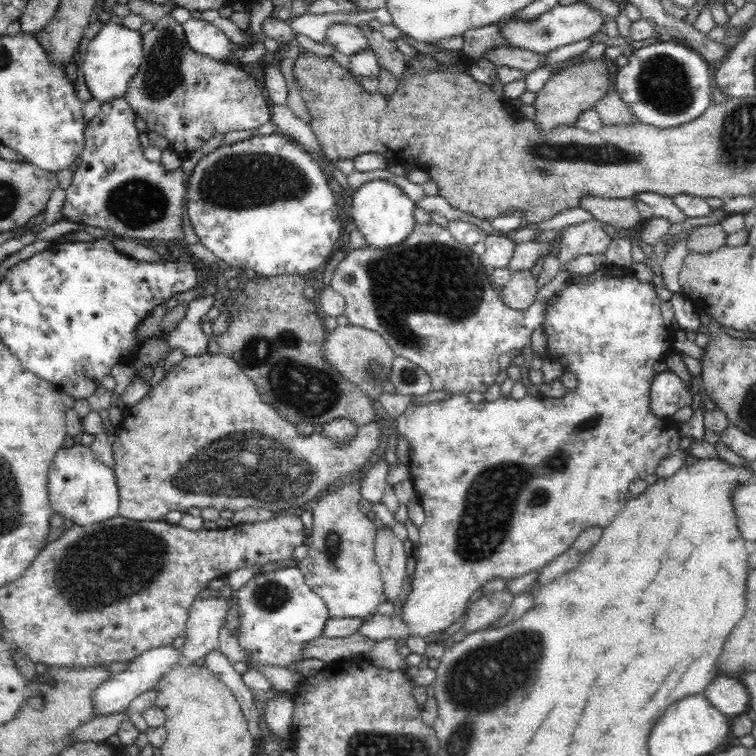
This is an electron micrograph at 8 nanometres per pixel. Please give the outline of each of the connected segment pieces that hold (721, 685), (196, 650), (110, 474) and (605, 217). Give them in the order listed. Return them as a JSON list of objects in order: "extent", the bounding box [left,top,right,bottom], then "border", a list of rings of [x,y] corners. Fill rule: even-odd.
[{"extent":[704,676,750,718],"border":[[[720,676],[714,678],[714,682],[704,690],[704,696],[708,702],[720,710],[728,718],[736,718],[748,712],[750,696],[742,680],[736,680],[732,676]]]},{"extent":[184,592,238,664],"border":[[[234,592],[230,598],[198,598],[192,604],[184,636],[184,656],[190,660],[190,664],[202,664],[202,660],[212,650],[218,650],[218,632],[232,606],[238,606],[238,598]]]},{"extent":[48,444,120,526],"border":[[[82,444],[72,446],[72,450],[60,448],[48,468],[48,502],[54,512],[52,516],[64,518],[74,526],[88,526],[116,518],[120,516],[120,492],[116,474],[110,466],[92,454],[92,448]]]},{"extent":[578,196,642,230],"border":[[[588,196],[588,198],[580,198],[578,204],[582,210],[590,212],[594,216],[594,220],[608,224],[616,230],[620,228],[634,228],[636,224],[642,222],[640,212],[636,208],[636,200],[628,198],[628,200],[606,200],[606,198],[598,198],[598,196]]]}]

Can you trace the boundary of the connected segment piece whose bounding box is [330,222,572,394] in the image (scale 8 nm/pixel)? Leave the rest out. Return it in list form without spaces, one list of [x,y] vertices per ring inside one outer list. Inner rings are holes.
[[[416,222],[412,234],[392,248],[352,248],[352,252],[334,266],[330,288],[344,296],[346,318],[350,326],[376,332],[390,346],[396,358],[404,356],[420,366],[432,378],[434,390],[450,390],[454,394],[484,394],[496,384],[496,378],[502,372],[498,356],[510,354],[512,350],[522,352],[532,342],[532,334],[544,326],[548,314],[546,302],[552,302],[556,296],[560,296],[572,274],[568,270],[558,272],[538,290],[536,304],[528,312],[514,312],[512,308],[504,306],[500,294],[492,286],[490,272],[482,264],[482,256],[456,242],[448,226],[444,228],[436,222]]]

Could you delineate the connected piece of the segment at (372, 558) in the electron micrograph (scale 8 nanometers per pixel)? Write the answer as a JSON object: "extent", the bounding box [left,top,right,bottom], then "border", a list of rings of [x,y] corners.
{"extent":[298,482,384,618],"border":[[[356,482],[346,484],[342,490],[330,492],[318,500],[320,504],[312,510],[314,512],[314,528],[312,528],[312,536],[310,536],[308,556],[298,564],[298,568],[302,570],[302,574],[306,578],[308,588],[312,592],[316,592],[328,606],[330,618],[368,618],[378,612],[378,604],[384,598],[382,568],[376,562],[376,548],[374,548],[378,530],[376,530],[374,522],[370,522],[368,516],[360,510],[362,498],[358,496],[358,488],[362,488],[362,486],[358,486]]]}

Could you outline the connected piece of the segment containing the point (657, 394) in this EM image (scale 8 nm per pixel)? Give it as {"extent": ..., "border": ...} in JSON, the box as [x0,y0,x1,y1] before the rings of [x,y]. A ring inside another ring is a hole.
{"extent":[650,370,694,418],"border":[[[666,370],[656,376],[650,398],[652,398],[650,402],[652,414],[660,418],[672,418],[680,408],[692,406],[694,402],[692,384],[684,382],[672,370]]]}

